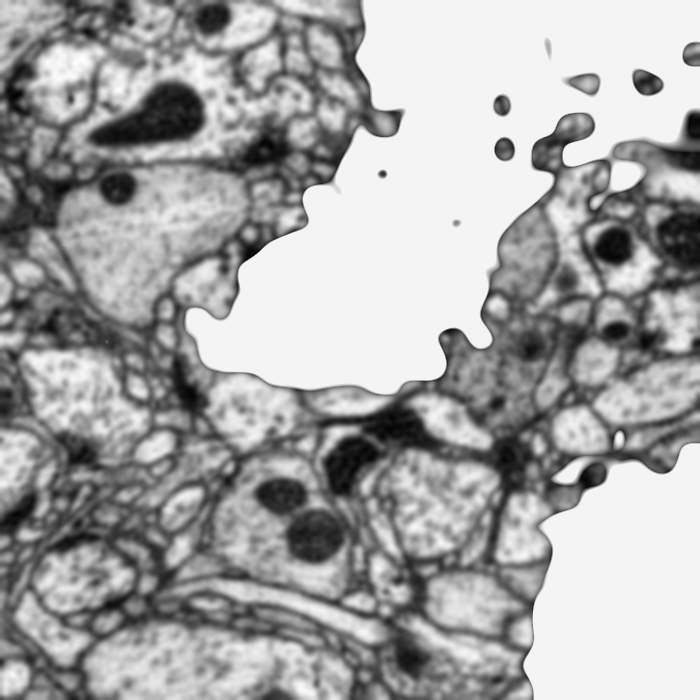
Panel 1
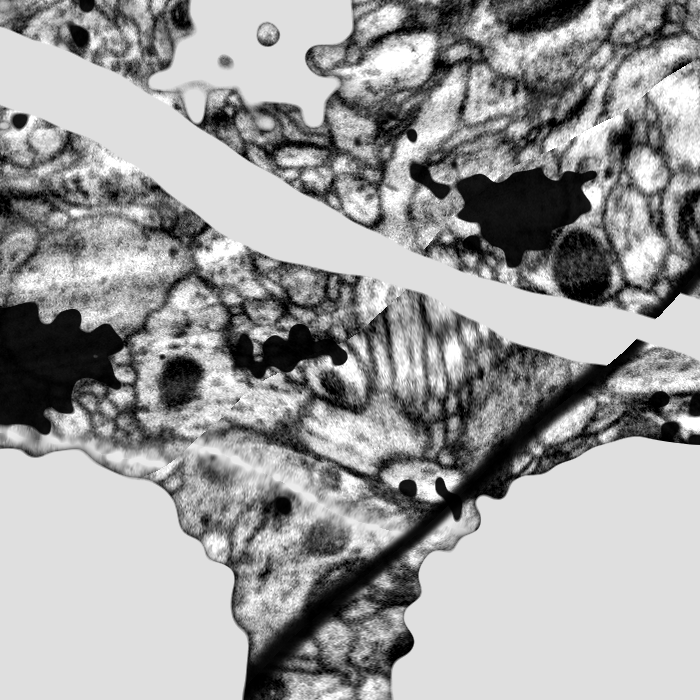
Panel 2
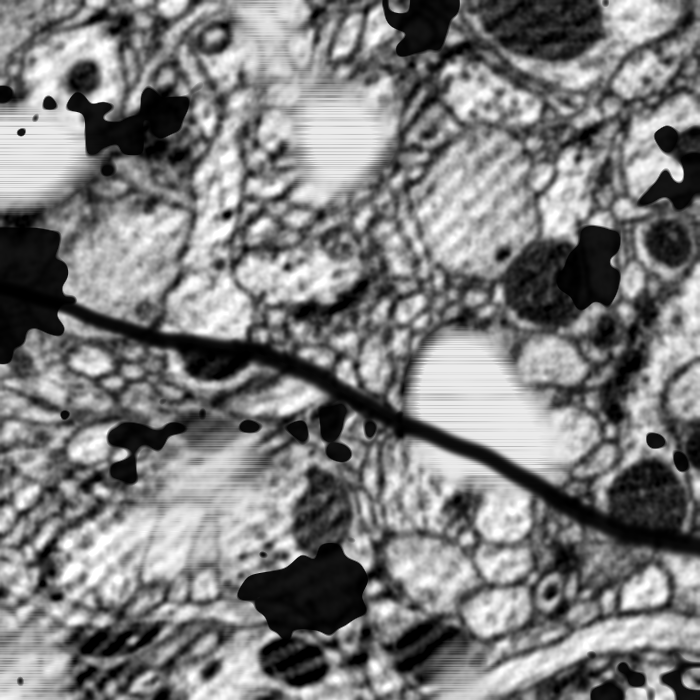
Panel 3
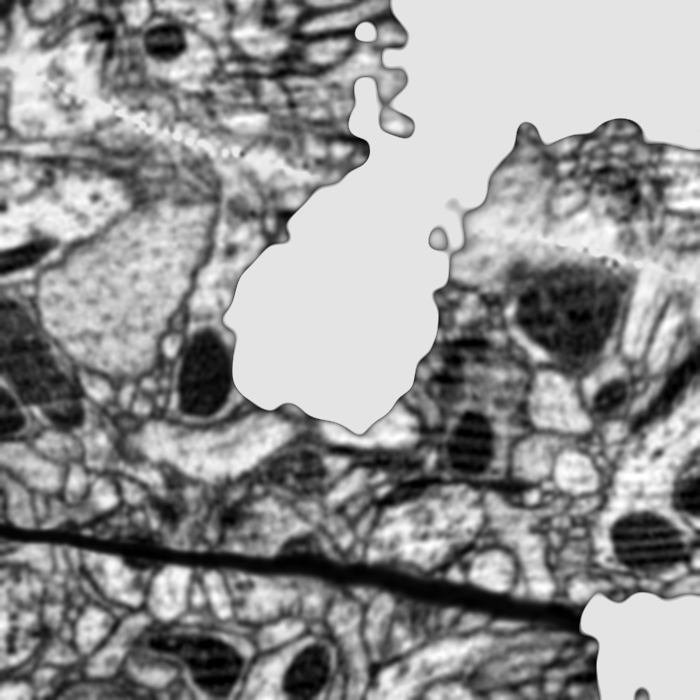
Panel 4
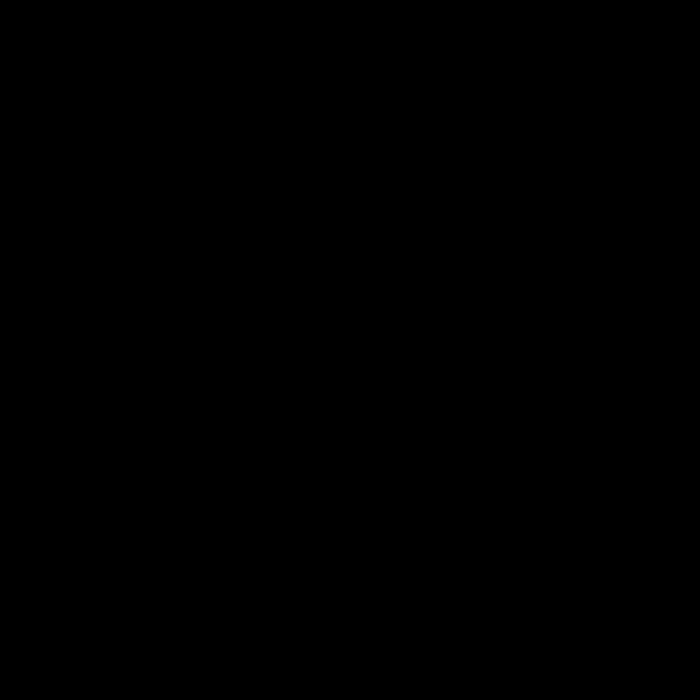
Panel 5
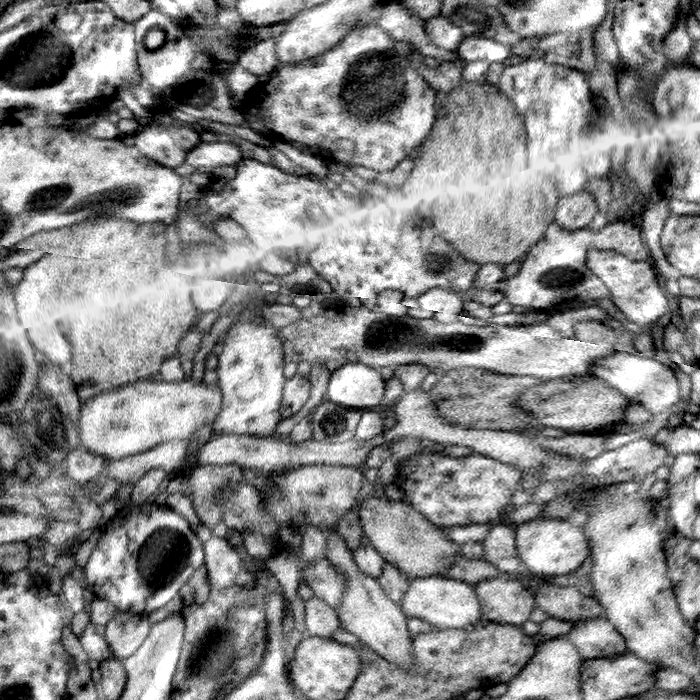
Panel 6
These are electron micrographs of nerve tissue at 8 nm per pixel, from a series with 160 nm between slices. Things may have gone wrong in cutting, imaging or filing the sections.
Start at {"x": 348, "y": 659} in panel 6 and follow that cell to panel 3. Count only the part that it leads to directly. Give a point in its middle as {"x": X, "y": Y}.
{"x": 204, "y": 696}

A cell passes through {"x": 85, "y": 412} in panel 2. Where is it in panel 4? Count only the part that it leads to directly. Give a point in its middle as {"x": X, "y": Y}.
{"x": 100, "y": 390}

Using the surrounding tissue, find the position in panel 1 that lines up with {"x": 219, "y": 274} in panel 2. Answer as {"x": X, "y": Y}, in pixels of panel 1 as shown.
{"x": 266, "y": 217}

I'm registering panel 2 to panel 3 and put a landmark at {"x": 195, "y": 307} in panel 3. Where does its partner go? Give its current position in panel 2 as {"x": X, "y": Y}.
{"x": 176, "y": 322}

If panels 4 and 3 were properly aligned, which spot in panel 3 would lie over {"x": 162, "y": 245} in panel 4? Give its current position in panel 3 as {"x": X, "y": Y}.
{"x": 136, "y": 272}

